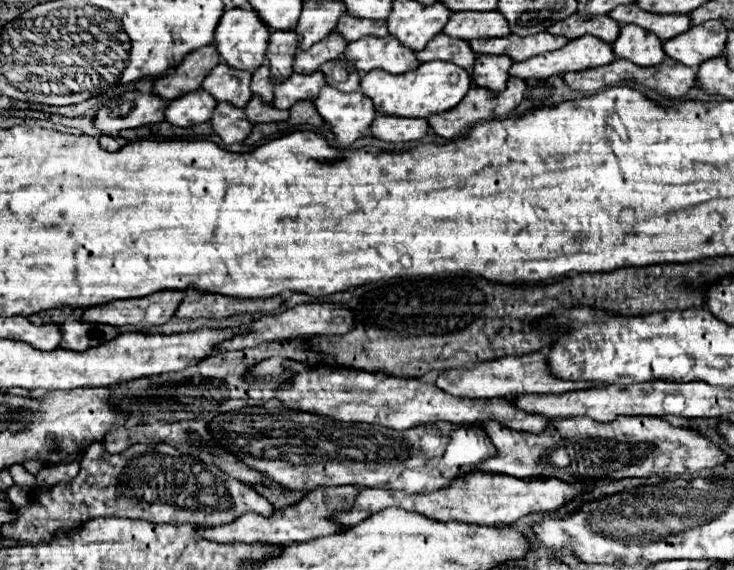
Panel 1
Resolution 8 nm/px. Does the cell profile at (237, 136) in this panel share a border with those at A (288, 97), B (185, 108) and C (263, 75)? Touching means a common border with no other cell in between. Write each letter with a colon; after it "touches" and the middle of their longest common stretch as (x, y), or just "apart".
A: apart
B: touches (212, 111)
C: apart

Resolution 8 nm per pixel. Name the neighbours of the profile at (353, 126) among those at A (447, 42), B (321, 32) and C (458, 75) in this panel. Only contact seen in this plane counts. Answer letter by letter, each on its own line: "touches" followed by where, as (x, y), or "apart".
A: apart
B: apart
C: touches (369, 99)

